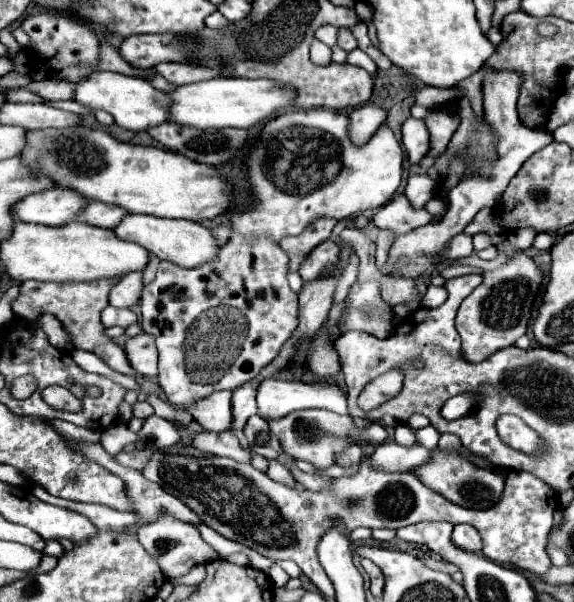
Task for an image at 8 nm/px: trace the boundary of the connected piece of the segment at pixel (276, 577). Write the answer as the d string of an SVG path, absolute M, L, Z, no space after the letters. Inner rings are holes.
M273 564L273 568L267 572L267 576L269 576L269 580L271 580L275 586L283 586L283 584L289 580L287 572L281 570L277 564Z

